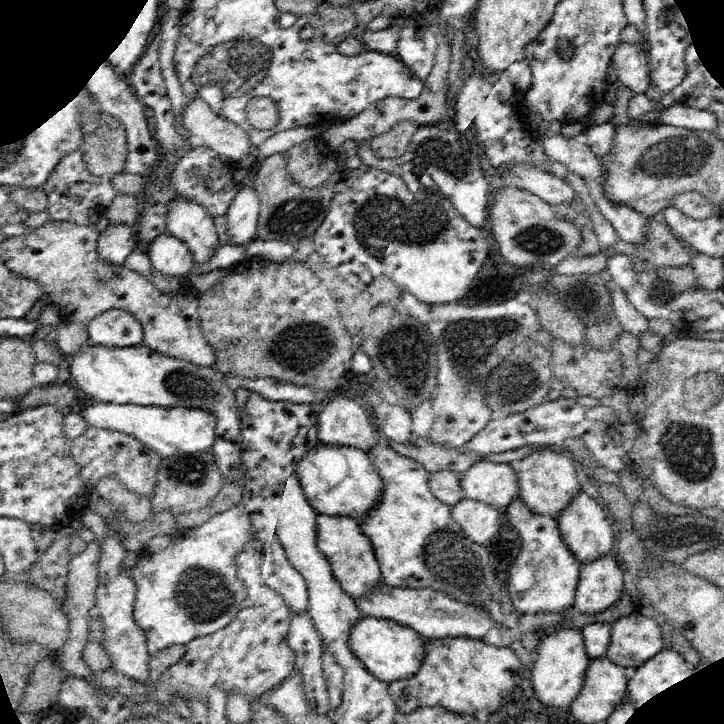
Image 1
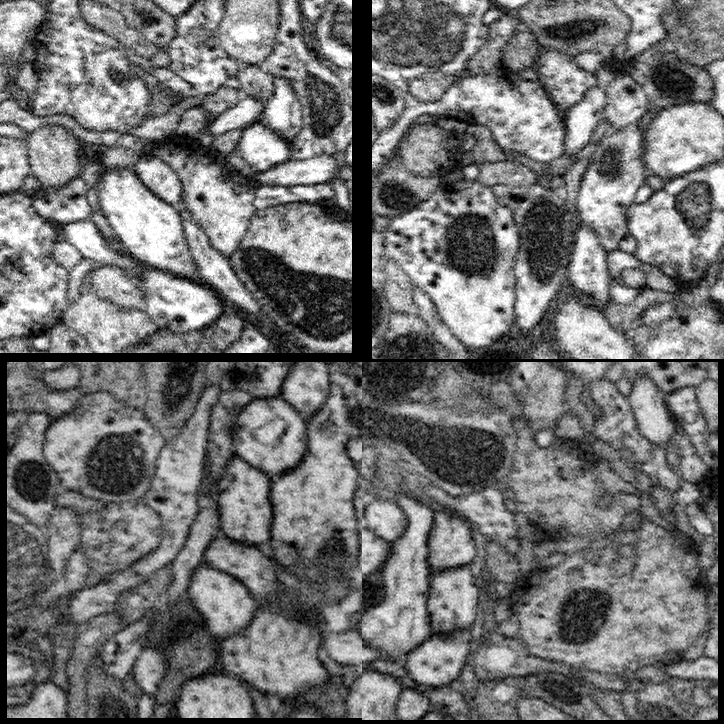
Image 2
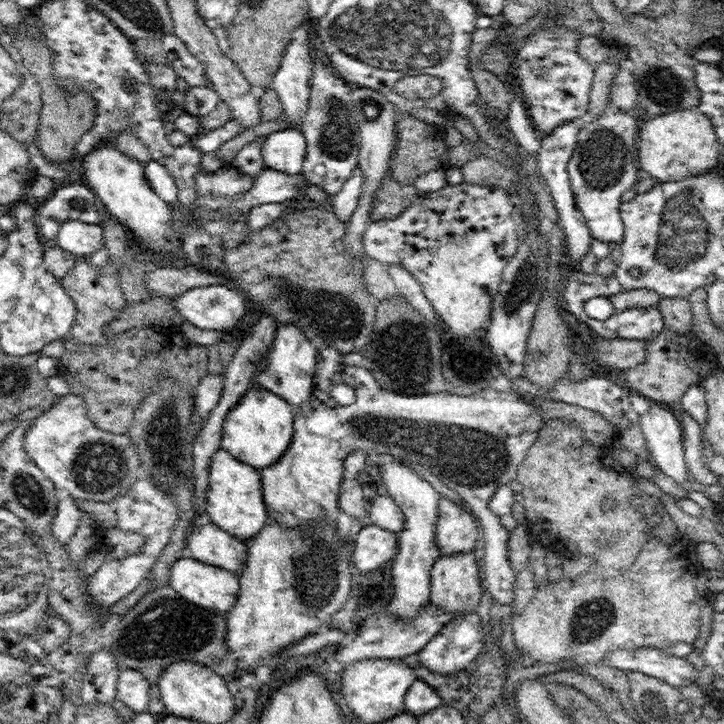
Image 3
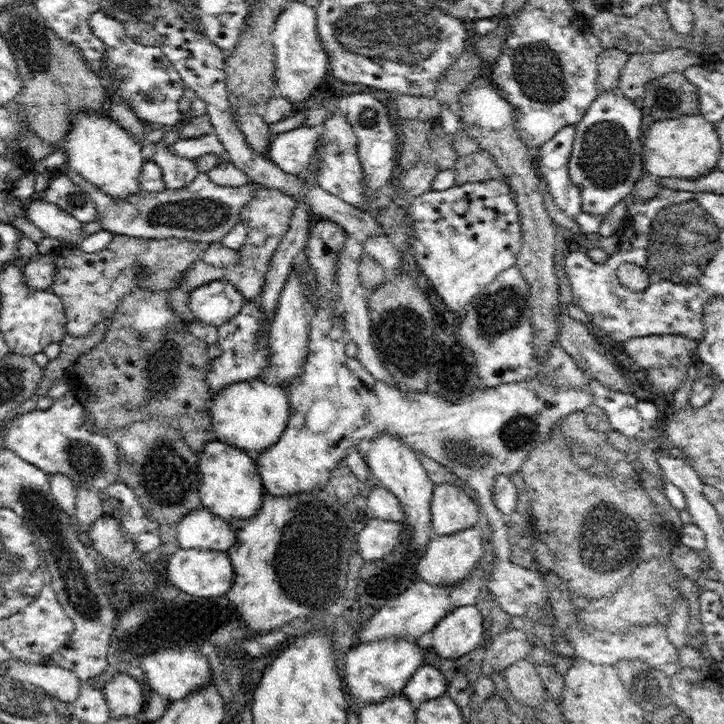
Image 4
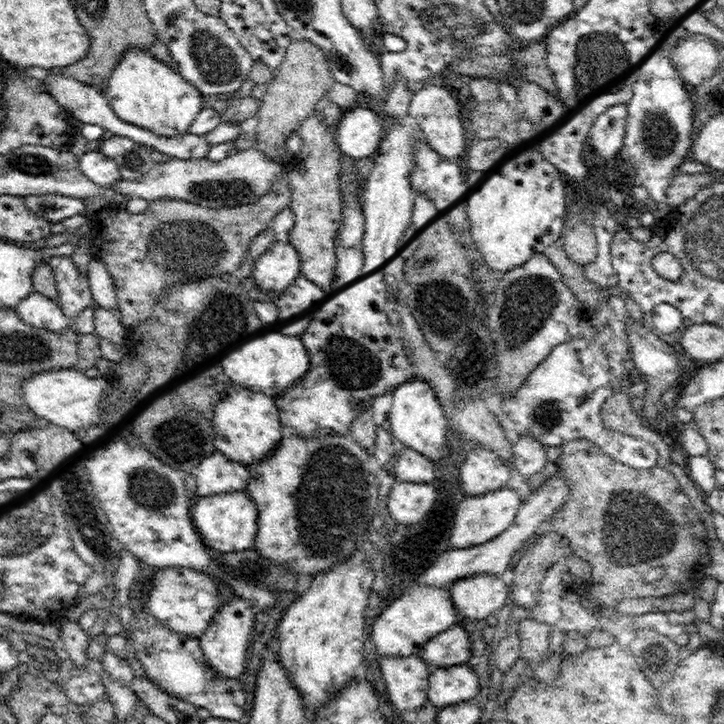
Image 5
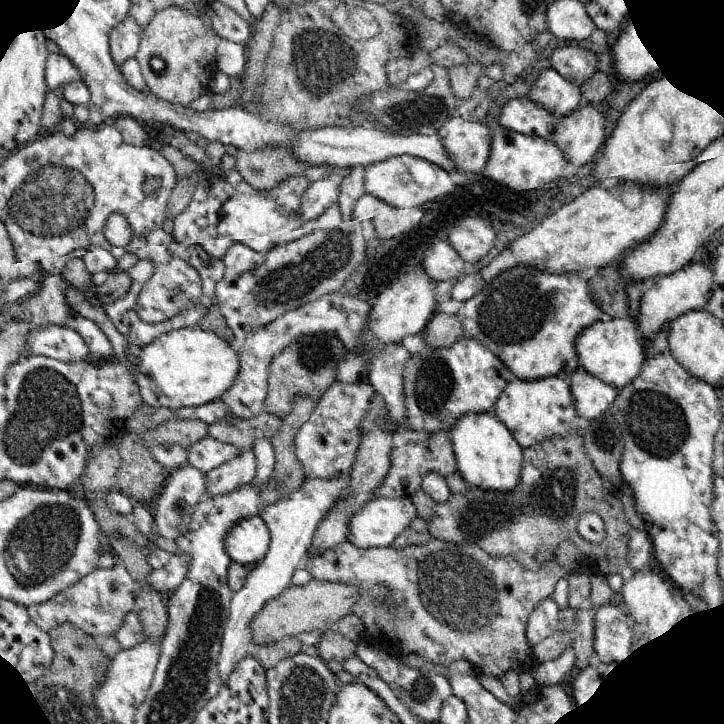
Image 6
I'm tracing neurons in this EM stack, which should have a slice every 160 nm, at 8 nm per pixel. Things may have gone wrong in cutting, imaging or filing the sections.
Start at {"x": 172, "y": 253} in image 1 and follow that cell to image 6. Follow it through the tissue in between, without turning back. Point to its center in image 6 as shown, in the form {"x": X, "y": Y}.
{"x": 248, "y": 540}

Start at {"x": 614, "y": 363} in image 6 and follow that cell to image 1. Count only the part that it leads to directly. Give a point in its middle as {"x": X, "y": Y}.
{"x": 392, "y": 652}

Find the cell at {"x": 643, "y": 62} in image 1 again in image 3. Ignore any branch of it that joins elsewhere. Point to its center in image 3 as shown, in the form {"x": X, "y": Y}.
{"x": 723, "y": 299}

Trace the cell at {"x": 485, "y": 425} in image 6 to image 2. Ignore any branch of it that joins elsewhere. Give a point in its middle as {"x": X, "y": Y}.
{"x": 270, "y": 434}

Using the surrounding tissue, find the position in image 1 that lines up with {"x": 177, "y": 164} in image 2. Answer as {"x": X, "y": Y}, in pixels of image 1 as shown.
{"x": 110, "y": 300}

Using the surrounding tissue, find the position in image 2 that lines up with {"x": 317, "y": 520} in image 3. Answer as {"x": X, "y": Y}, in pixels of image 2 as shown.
{"x": 324, "y": 514}

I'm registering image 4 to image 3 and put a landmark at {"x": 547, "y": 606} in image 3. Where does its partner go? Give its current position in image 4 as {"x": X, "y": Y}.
{"x": 547, "y": 606}

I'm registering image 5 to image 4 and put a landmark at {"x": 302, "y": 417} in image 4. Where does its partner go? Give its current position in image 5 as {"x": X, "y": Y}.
{"x": 332, "y": 382}

